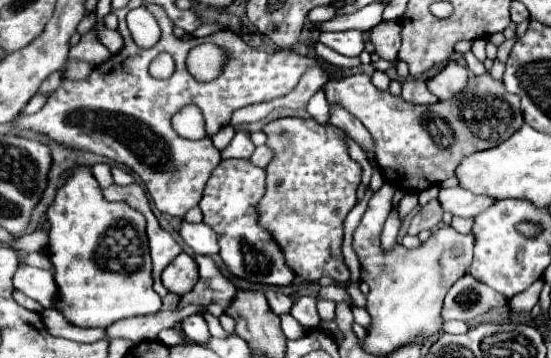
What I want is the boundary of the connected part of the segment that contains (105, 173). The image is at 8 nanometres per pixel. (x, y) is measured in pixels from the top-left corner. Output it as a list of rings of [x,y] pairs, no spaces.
[[[105,163],[93,165],[93,167],[91,167],[91,173],[93,173],[93,177],[97,179],[97,183],[99,183],[101,187],[109,187],[109,185],[113,183],[111,169],[109,169],[109,165],[105,165]]]

